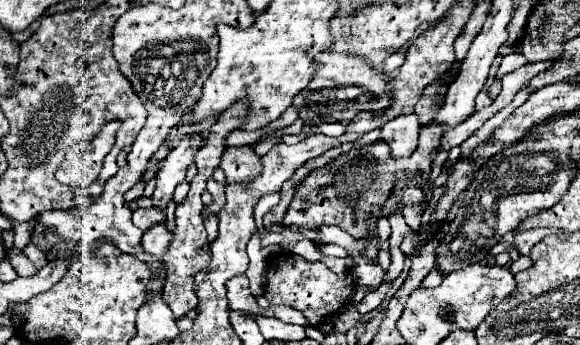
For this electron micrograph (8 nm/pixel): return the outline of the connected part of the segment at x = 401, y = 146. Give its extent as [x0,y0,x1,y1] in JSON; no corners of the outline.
[381,114,419,160]

